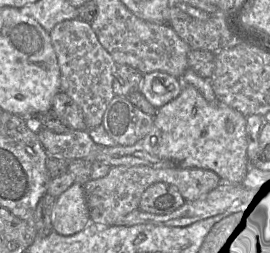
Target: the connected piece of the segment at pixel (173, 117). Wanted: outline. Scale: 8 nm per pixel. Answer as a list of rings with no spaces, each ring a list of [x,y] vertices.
[[[184,84],[180,95],[176,99],[157,110],[152,130],[145,138],[131,146],[106,147],[97,144],[86,160],[103,162],[111,167],[201,168],[215,172],[222,183],[239,183],[243,181],[249,168],[246,123],[246,116],[239,111],[222,103],[209,103],[197,88],[190,84]]]

